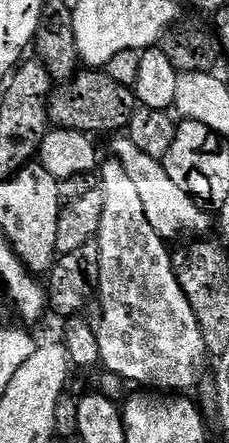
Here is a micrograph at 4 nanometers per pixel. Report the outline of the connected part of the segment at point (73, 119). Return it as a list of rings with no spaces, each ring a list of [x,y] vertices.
[[[81,71],[72,81],[58,84],[54,88],[49,97],[49,123],[59,129],[74,129],[90,135],[117,135],[128,126],[133,110],[138,108],[138,105],[132,88],[117,83],[109,78],[106,72]]]

